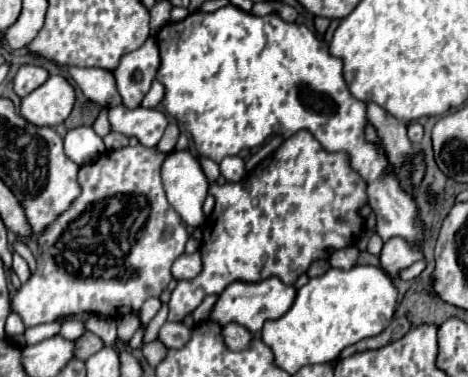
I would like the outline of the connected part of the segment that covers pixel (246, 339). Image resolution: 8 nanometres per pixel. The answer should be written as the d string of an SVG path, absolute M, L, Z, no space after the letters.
M227 323L223 327L223 337L227 347L231 347L233 351L241 351L245 347L249 347L253 335L249 331L245 331L245 327L241 327L239 323Z

